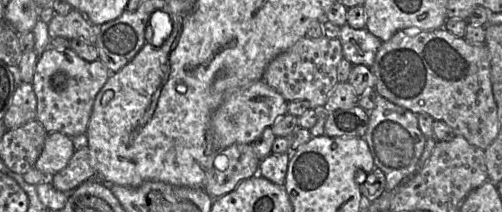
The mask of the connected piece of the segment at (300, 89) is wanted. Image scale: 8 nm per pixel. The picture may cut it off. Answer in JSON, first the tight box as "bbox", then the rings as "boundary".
{"bbox":[262,36,342,109],"boundary":[[[306,36],[271,61],[262,80],[287,102],[307,101],[312,109],[323,109],[338,83],[337,68],[342,58],[342,46],[337,37],[310,39]]]}

